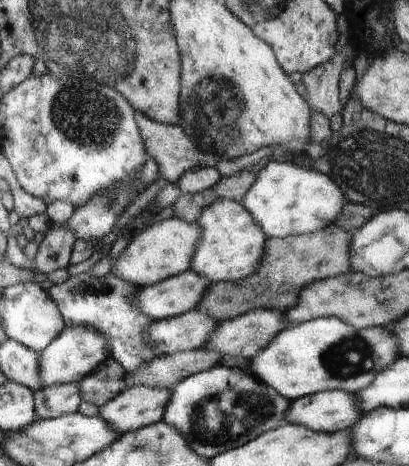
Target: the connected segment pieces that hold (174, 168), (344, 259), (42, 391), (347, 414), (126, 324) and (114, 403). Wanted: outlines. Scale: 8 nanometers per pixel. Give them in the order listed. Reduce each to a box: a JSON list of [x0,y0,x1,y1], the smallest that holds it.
[[134,110,229,184],[198,224,354,321],[33,382,82,419],[287,390,362,432],[47,270,160,373],[99,385,170,433]]

